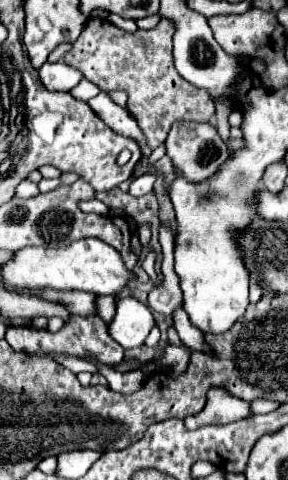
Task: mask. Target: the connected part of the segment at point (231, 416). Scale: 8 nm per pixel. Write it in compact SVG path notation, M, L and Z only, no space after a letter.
M216 387L216 389L210 389L206 407L198 415L186 417L184 424L190 430L204 425L226 425L242 419L242 409L250 409L250 403Z

